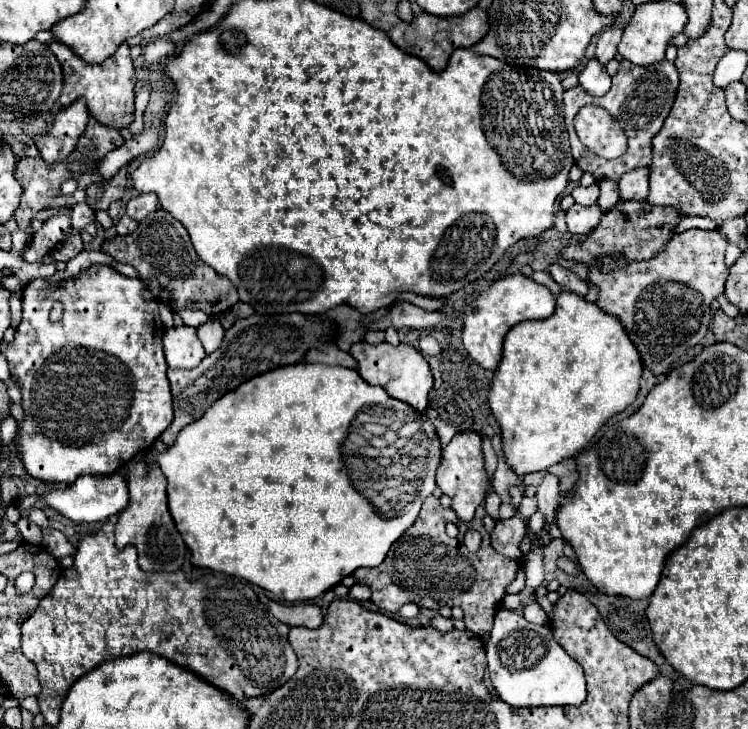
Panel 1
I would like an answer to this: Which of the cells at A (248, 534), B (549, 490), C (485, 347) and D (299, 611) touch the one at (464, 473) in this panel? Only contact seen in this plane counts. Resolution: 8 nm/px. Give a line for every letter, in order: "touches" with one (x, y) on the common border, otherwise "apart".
A: touches (437, 466)
B: apart
C: apart
D: apart

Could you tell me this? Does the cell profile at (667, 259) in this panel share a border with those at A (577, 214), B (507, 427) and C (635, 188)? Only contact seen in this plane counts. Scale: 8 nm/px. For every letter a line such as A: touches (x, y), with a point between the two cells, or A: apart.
A: apart
B: touches (625, 331)
C: apart

